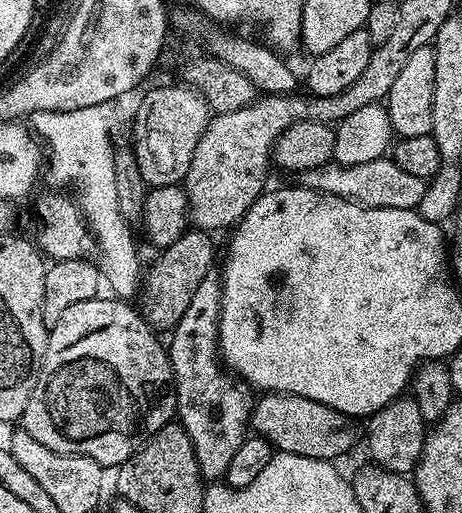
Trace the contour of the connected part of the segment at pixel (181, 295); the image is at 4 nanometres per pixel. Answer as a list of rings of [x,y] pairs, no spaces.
[[[188,229],[173,244],[161,250],[152,268],[143,272],[138,310],[149,327],[168,333],[178,325],[182,313],[186,313],[186,305],[190,305],[190,297],[194,297],[194,289],[198,289],[198,281],[205,279],[213,270],[212,239],[207,231]]]

